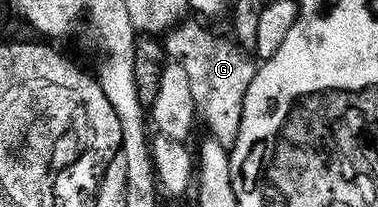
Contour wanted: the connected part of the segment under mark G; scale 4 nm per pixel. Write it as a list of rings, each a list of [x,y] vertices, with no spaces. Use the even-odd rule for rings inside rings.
[[[185,17],[174,27],[166,32],[163,39],[165,54],[172,62],[179,62],[187,72],[187,77],[191,78],[192,95],[198,101],[199,113],[203,123],[206,123],[208,134],[219,141],[224,148],[230,149],[238,136],[239,121],[242,120],[243,98],[247,93],[247,86],[254,80],[254,73],[257,65],[252,56],[247,57],[248,52],[238,46],[231,39],[223,41],[217,39],[212,33],[205,29],[196,18]]]

